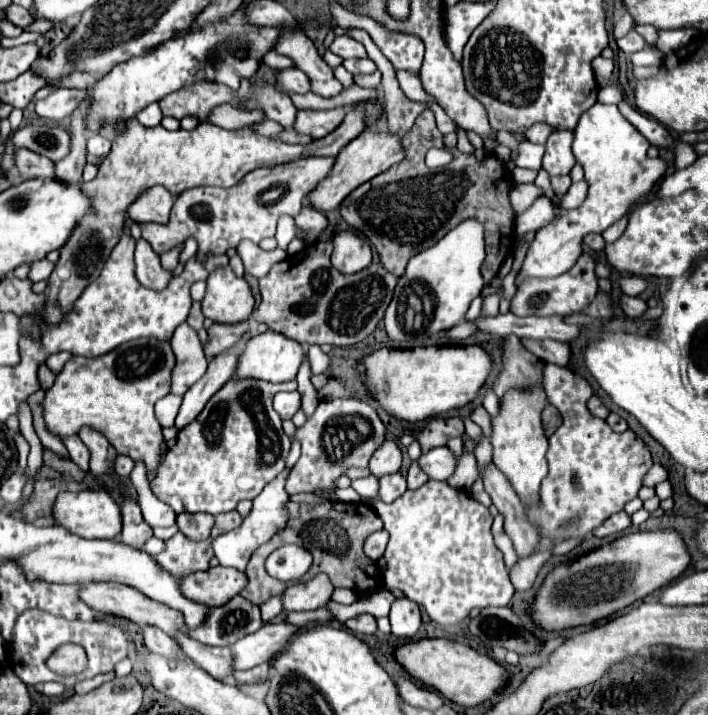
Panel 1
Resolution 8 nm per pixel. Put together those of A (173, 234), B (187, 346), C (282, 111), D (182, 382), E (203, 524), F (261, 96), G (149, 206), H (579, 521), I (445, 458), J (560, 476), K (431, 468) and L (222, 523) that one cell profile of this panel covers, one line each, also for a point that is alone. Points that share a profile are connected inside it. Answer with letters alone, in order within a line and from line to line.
A
B D
C F
E
G
H J
I K
L

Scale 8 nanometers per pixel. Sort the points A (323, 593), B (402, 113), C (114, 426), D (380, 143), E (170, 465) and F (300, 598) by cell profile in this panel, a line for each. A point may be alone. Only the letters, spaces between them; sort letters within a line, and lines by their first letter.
A F
B
C
D
E

